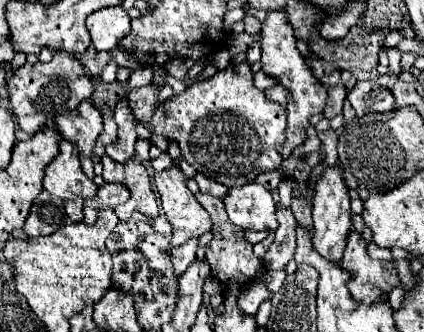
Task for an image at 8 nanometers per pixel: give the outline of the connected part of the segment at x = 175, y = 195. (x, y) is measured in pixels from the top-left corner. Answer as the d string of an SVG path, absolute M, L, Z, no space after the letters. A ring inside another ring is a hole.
M178 166L158 172L154 180L160 194L162 210L172 224L172 246L182 246L190 238L198 238L212 230L208 212L186 188L186 176Z

